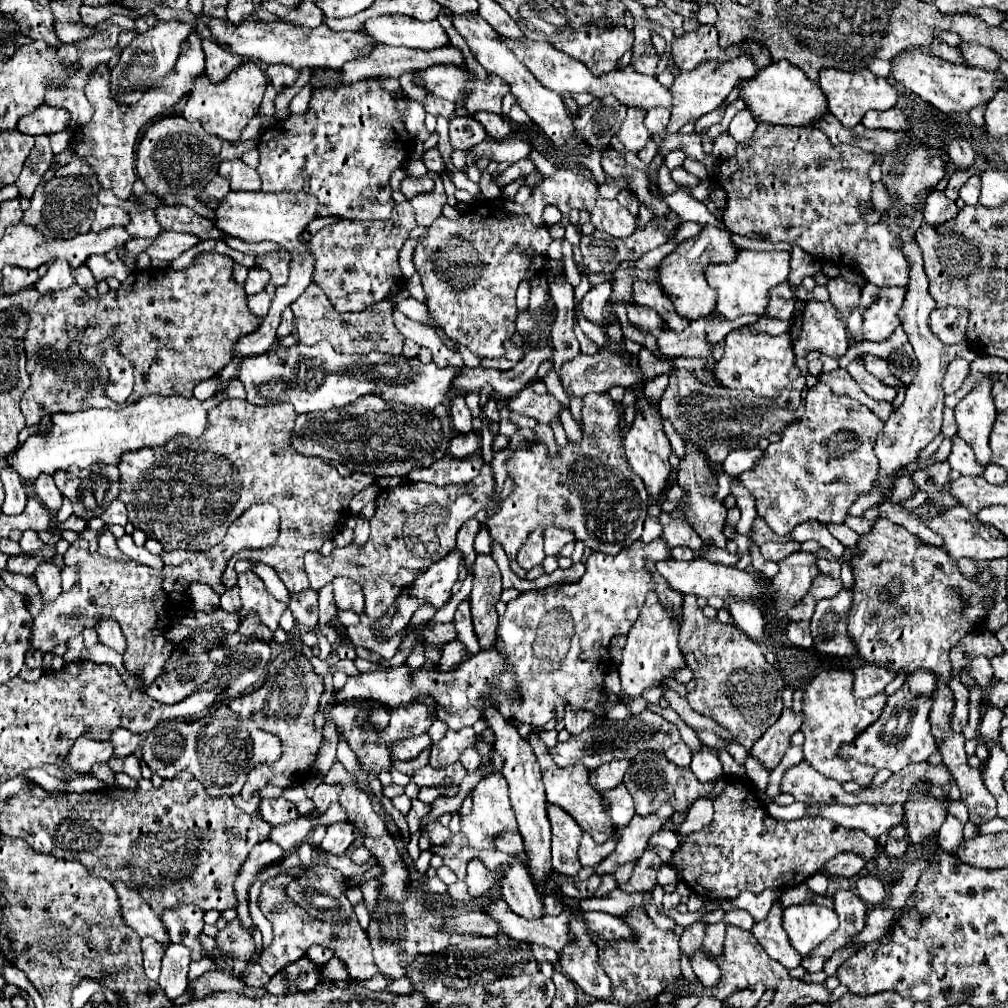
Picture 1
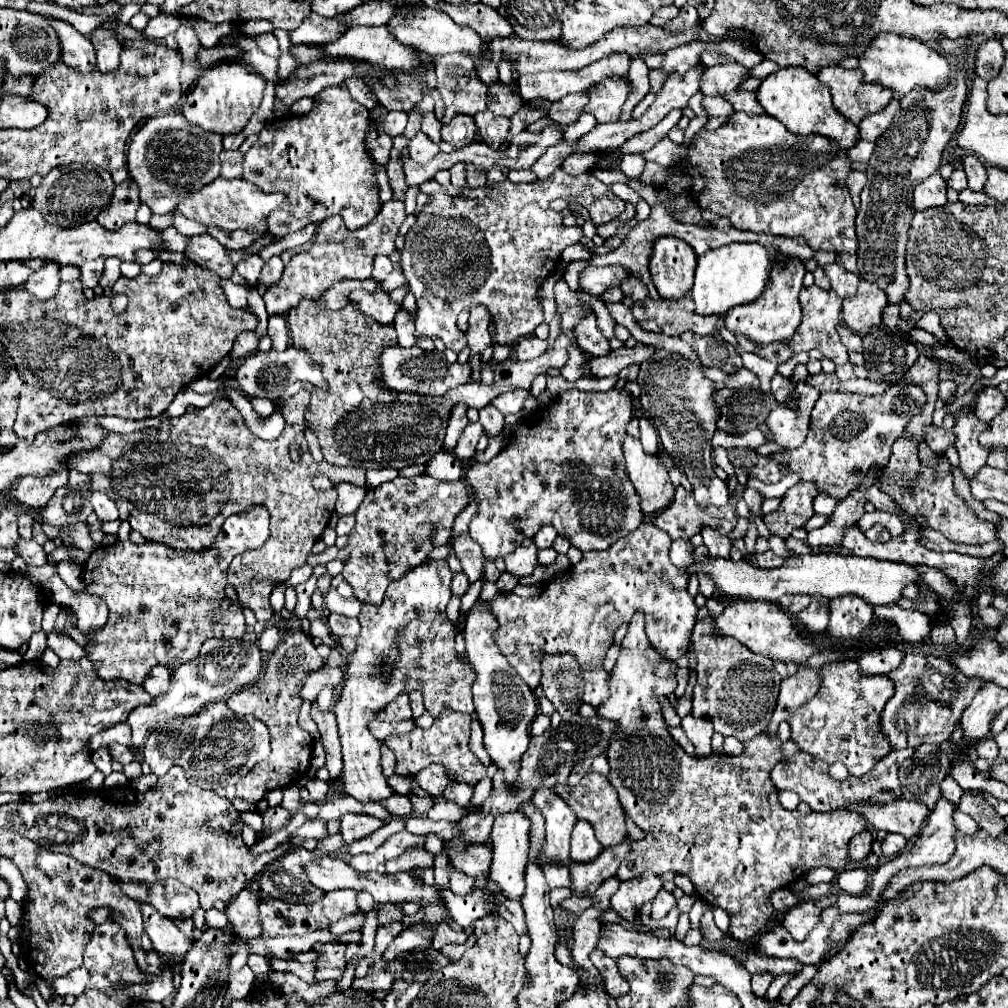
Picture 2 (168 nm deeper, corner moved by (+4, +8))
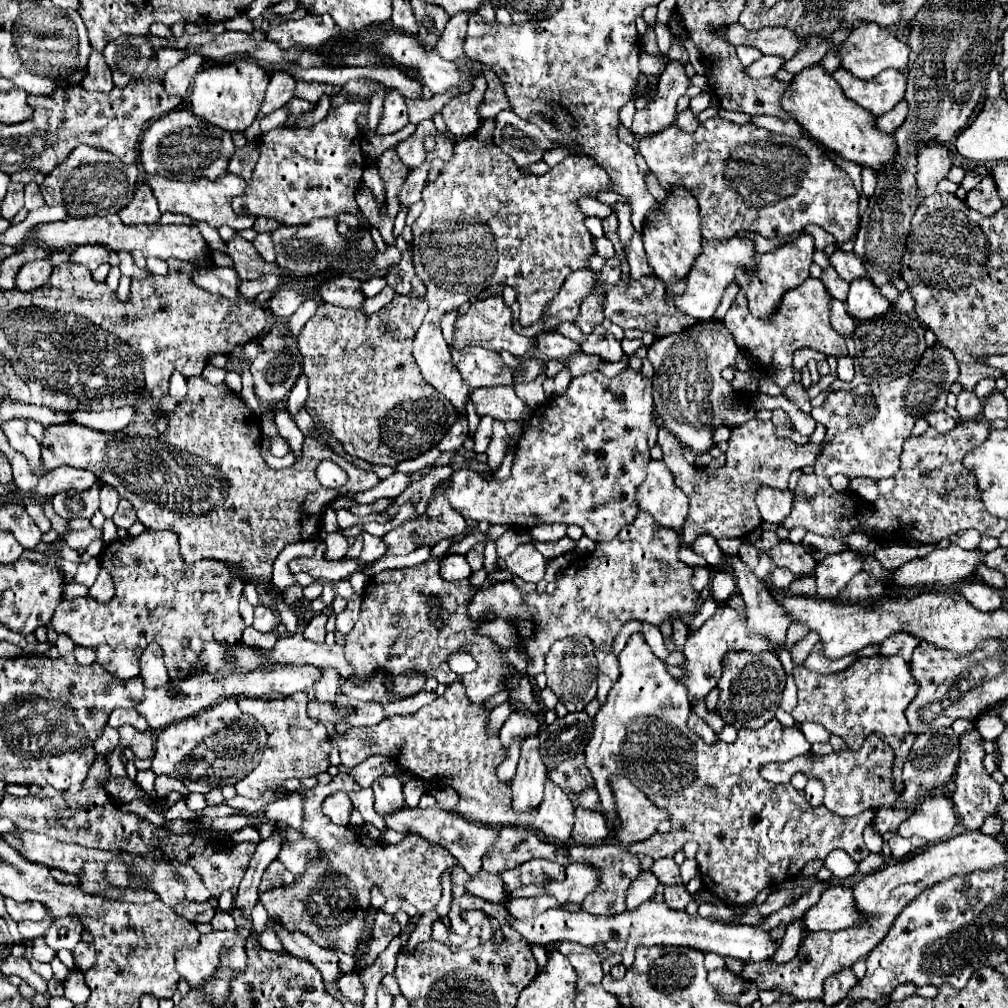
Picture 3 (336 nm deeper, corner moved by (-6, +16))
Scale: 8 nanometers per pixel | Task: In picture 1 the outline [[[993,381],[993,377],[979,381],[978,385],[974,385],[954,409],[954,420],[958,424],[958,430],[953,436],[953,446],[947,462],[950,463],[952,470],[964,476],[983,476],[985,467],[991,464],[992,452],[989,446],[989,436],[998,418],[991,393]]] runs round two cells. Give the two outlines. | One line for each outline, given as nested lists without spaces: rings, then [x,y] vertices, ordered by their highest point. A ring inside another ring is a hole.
[[[987,377],[979,381],[978,385],[974,385],[974,387],[969,390],[969,393],[967,393],[967,396],[965,396],[965,398],[956,405],[956,409],[954,409],[954,420],[956,424],[958,424],[956,435],[970,445],[974,451],[976,462],[984,467],[991,464],[992,452],[989,446],[989,436],[993,424],[998,418],[991,393],[993,381],[993,377]]]
[[[953,436],[953,446],[948,455],[947,462],[952,470],[958,471],[964,476],[983,476],[985,467],[976,462],[974,451],[970,445],[959,436]]]

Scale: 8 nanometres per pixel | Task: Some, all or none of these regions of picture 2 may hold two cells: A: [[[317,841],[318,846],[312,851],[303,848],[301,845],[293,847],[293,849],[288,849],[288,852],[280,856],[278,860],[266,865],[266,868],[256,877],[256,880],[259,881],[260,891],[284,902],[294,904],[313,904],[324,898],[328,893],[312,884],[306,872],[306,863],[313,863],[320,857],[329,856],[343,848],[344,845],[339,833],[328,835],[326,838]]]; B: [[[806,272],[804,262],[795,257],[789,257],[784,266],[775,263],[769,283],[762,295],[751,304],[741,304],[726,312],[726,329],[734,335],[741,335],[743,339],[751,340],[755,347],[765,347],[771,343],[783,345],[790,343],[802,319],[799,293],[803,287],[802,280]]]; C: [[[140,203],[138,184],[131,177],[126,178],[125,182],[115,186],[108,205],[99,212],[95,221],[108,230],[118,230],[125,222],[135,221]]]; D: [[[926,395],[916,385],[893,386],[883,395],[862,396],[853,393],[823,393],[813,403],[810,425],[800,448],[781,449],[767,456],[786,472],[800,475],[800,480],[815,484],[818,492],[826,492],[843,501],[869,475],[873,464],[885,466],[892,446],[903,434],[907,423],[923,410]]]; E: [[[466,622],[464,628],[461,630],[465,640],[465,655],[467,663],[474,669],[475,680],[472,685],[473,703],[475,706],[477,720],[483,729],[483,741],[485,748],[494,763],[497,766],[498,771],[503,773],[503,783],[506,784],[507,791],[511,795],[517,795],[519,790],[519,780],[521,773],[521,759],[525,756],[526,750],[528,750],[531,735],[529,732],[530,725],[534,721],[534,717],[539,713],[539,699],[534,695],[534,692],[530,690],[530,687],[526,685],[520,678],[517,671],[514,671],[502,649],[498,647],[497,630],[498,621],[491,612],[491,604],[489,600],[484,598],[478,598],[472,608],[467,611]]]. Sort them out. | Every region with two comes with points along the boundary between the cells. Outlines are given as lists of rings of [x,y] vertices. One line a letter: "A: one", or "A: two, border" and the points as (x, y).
A: one
B: one
C: one
D: one
E: one

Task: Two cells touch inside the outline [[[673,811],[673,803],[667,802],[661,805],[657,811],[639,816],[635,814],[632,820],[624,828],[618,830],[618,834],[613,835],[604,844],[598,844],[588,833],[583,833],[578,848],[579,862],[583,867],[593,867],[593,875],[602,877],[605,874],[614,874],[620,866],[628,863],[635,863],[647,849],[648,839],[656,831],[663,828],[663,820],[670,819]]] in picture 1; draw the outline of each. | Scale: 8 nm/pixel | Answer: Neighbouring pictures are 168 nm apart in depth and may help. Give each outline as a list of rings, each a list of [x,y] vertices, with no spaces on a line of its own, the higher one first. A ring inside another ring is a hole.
[[[667,802],[649,815],[635,814],[628,825],[618,830],[619,837],[614,852],[602,863],[593,866],[593,875],[602,877],[614,874],[620,866],[640,860],[647,849],[648,839],[663,828],[663,820],[670,819],[673,813],[673,803]]]
[[[583,833],[578,848],[579,862],[583,867],[593,867],[602,863],[611,852],[614,852],[618,841],[618,834],[613,835],[604,844],[598,844],[588,833]]]

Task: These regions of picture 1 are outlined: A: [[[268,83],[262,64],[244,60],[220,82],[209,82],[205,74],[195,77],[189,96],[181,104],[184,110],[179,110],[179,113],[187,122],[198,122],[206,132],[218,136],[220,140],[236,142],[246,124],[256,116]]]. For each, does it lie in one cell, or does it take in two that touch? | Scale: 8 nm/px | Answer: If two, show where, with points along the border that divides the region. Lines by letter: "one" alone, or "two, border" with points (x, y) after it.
A: one

